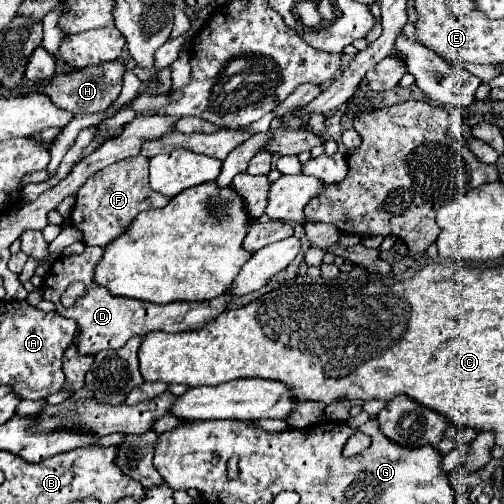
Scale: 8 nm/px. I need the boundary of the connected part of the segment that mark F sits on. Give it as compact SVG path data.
M133 156L103 168L81 186L71 212L71 224L83 232L83 242L87 246L107 246L131 226L137 214L151 208L163 208L167 202L169 196L163 196L149 186L149 158Z

